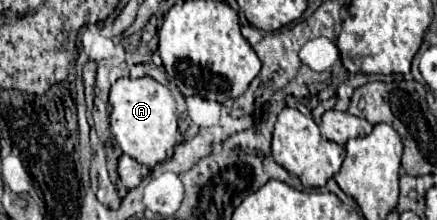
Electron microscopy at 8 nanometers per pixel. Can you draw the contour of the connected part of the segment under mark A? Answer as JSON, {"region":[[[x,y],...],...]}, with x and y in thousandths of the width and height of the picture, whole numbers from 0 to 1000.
{"region":[[[348,350],[270,359],[249,418],[247,523],[252,595],[288,705],[339,759],[352,759],[394,714],[407,614],[407,532],[398,441],[380,386],[352,368]]]}

